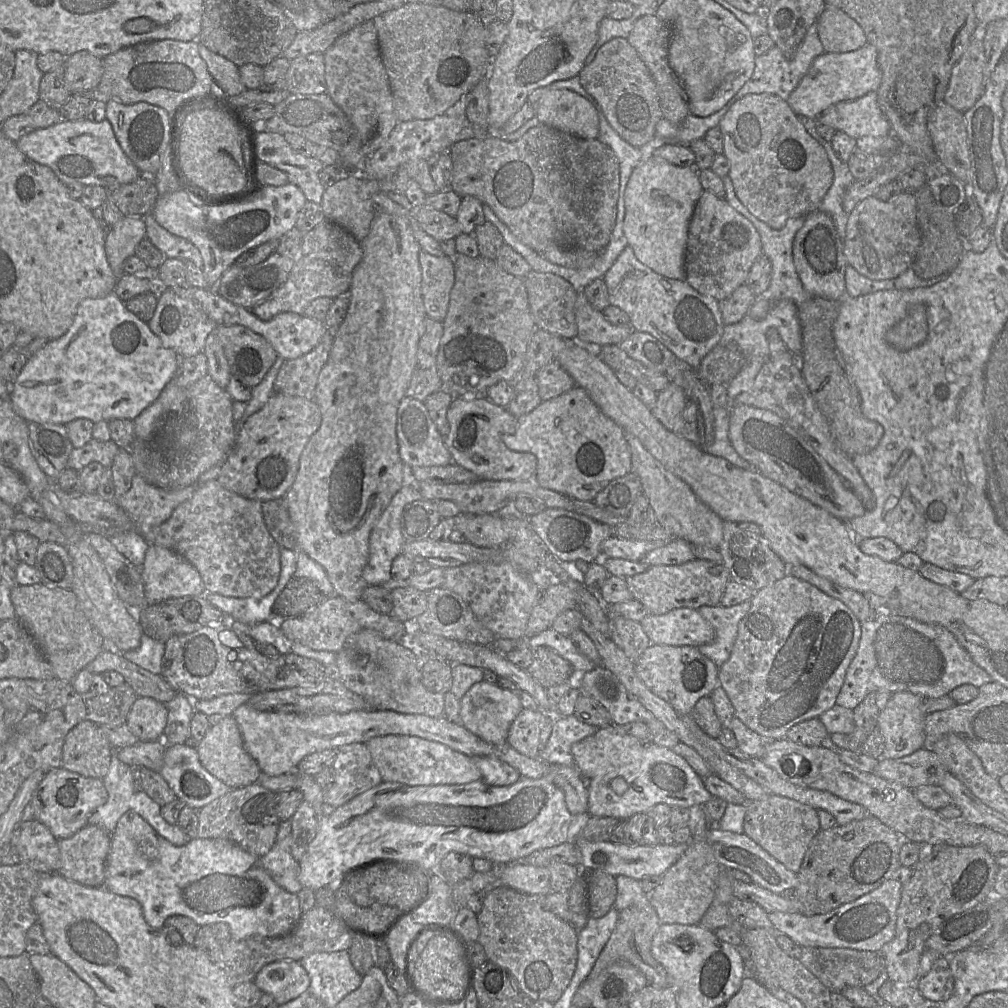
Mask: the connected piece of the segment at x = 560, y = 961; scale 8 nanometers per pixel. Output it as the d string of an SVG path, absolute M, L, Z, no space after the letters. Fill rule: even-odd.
M500 885L489 891L477 914L479 925L478 942L483 946L487 959L507 969L515 978L518 987L533 1001L547 1000L554 1003L568 986L577 962L577 933L569 922L544 908L543 894L526 894Z

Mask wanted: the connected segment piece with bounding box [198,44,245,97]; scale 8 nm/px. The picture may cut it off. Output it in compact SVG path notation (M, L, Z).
M199 44L198 52L214 81L215 88L211 89L212 92L221 92L227 97L231 97L245 90L240 84L236 72L237 65L213 53L201 44Z

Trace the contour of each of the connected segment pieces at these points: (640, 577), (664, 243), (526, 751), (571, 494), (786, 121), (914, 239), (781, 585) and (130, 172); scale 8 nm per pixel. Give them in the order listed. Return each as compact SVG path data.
M693 559L681 565L650 566L644 572L625 578L632 599L641 602L649 614L662 615L678 608L697 610L702 606L717 606L724 594L728 582L731 580L729 570L721 561Z
M660 157L647 158L630 172L623 189L624 219L622 231L625 245L633 250L636 258L642 264L664 277L685 280L688 227L695 205L703 191L696 168L675 166Z
M522 709L512 721L507 734L507 744L529 758L538 758L540 721L542 711Z
M578 386L516 417L515 431L503 434L501 440L511 451L526 453L535 461L532 481L538 487L571 500L592 501L611 480L631 470L625 431L605 416Z
M769 93L747 94L732 104L718 128L723 134L723 155L730 165L728 177L738 199L753 216L780 230L788 219L806 216L818 209L833 182L832 165L825 149L807 132L787 101Z
M904 191L889 201L873 195L859 202L848 216L844 237L847 264L873 280L900 276L914 263L922 241L917 212L916 194L911 191Z
M787 574L756 592L751 608L738 625L738 634L729 659L719 667L718 685L727 694L734 715L766 741L785 738L794 725L818 718L836 705L846 671L856 655L861 622L842 601L814 585Z
M86 119L61 120L48 128L35 129L15 144L28 158L49 167L65 185L98 185L109 191L115 186L131 183L141 175L121 149L106 119L98 123Z

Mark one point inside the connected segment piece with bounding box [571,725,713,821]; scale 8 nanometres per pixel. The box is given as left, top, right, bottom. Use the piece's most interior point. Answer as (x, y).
(655, 775)

